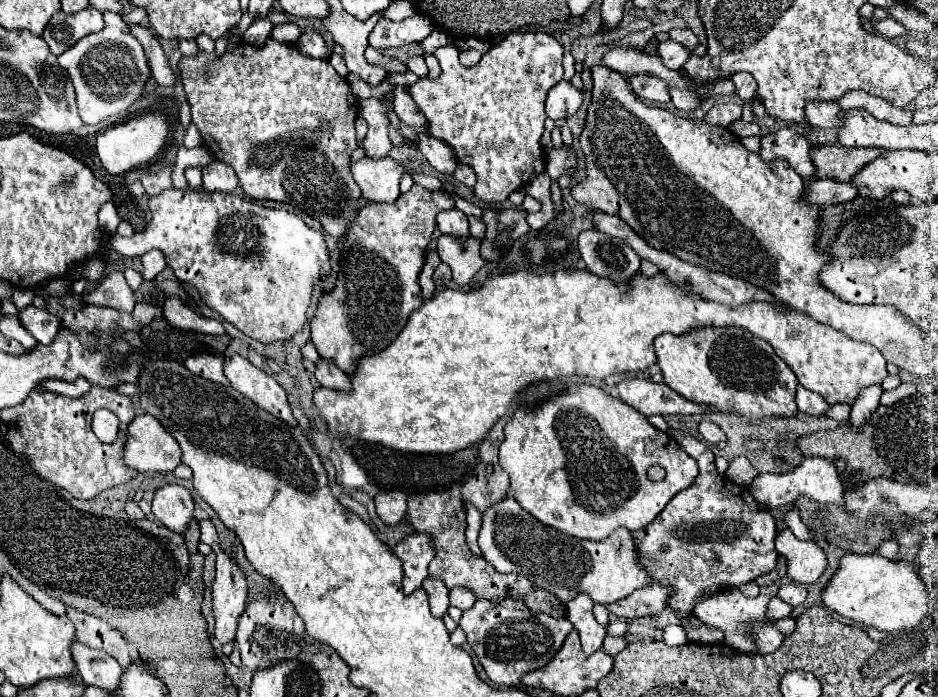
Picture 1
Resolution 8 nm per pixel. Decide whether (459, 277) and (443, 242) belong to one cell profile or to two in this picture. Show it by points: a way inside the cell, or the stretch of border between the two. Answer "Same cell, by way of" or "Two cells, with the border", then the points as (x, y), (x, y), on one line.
Same cell, by way of (456, 272)

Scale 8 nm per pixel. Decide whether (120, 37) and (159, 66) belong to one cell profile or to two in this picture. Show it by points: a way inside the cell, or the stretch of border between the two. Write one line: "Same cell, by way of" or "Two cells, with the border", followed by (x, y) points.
Two cells, with the border (127, 23), (131, 35), (134, 35), (136, 40), (140, 42), (148, 57), (151, 77)

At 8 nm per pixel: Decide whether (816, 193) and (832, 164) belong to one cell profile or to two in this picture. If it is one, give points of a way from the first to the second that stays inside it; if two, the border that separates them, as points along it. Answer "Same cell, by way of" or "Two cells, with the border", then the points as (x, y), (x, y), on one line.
Two cells, with the border (819, 179), (824, 179), (828, 177), (835, 178), (836, 180), (841, 181), (851, 181)

